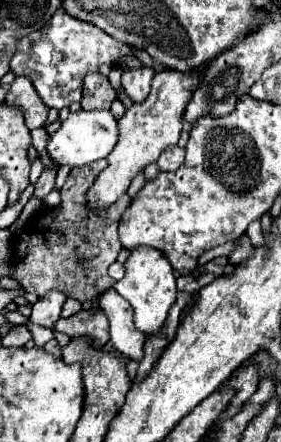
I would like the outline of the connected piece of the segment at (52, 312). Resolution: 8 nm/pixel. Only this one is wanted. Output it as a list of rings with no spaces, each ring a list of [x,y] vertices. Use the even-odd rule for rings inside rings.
[[[48,291],[44,297],[40,297],[34,305],[32,305],[32,315],[30,315],[30,321],[32,323],[38,323],[42,327],[54,327],[54,323],[58,321],[60,317],[60,311],[62,311],[62,305],[64,305],[66,297],[64,293],[58,293],[58,291]]]

